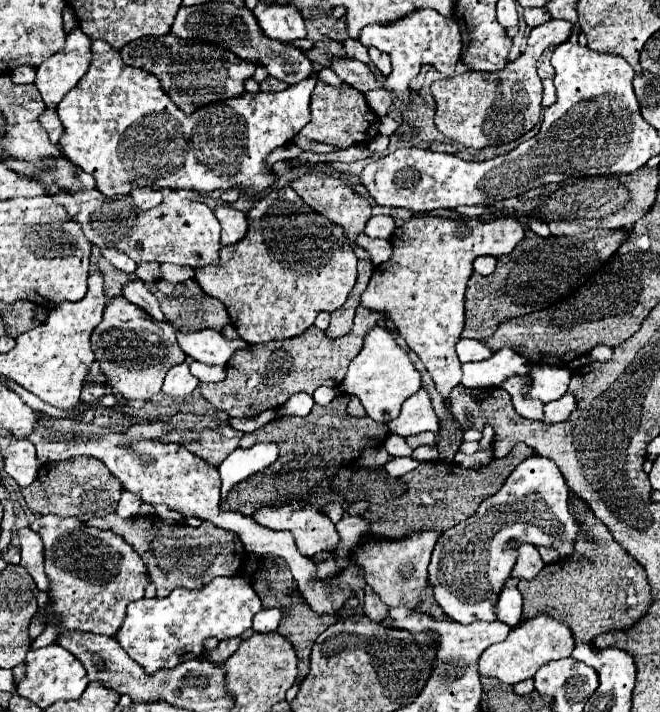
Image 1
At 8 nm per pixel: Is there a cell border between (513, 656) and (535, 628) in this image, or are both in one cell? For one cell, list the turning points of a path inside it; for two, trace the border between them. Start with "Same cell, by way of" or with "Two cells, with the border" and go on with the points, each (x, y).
Same cell, by way of (511, 654)

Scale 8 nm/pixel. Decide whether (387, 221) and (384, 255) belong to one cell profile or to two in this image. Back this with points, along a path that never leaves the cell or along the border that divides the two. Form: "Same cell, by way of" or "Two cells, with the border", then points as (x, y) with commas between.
Two cells, with the border (363, 233), (367, 234), (370, 238), (383, 238), (384, 240), (390, 240)

